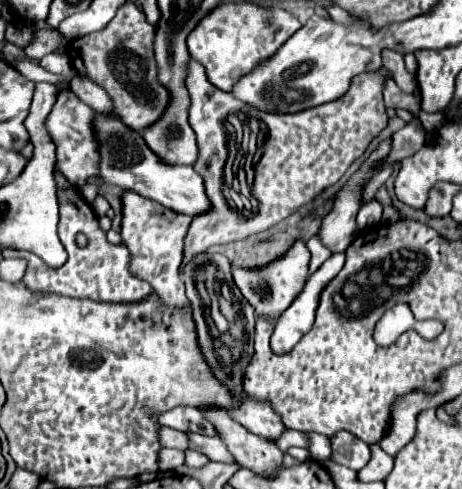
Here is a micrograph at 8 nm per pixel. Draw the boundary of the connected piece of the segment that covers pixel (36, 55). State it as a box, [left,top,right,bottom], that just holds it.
[24,30,62,60]

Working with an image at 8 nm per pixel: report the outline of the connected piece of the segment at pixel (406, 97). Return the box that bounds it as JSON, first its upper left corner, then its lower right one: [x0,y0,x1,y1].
[383,78,419,116]

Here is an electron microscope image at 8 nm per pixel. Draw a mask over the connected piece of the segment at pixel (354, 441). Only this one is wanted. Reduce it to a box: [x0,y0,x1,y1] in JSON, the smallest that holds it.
[332,432,372,470]

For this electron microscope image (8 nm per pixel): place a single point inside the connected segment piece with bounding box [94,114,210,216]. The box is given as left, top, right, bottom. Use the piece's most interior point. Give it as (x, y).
(126, 162)

